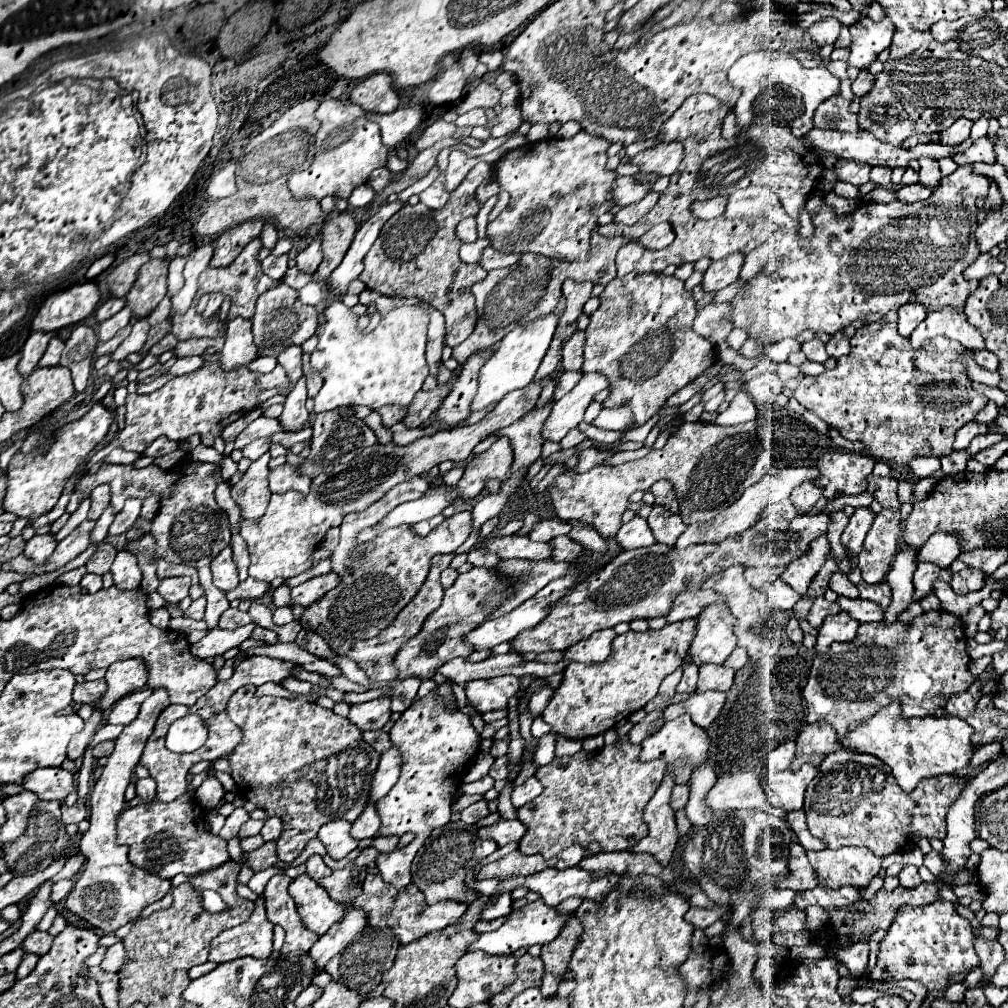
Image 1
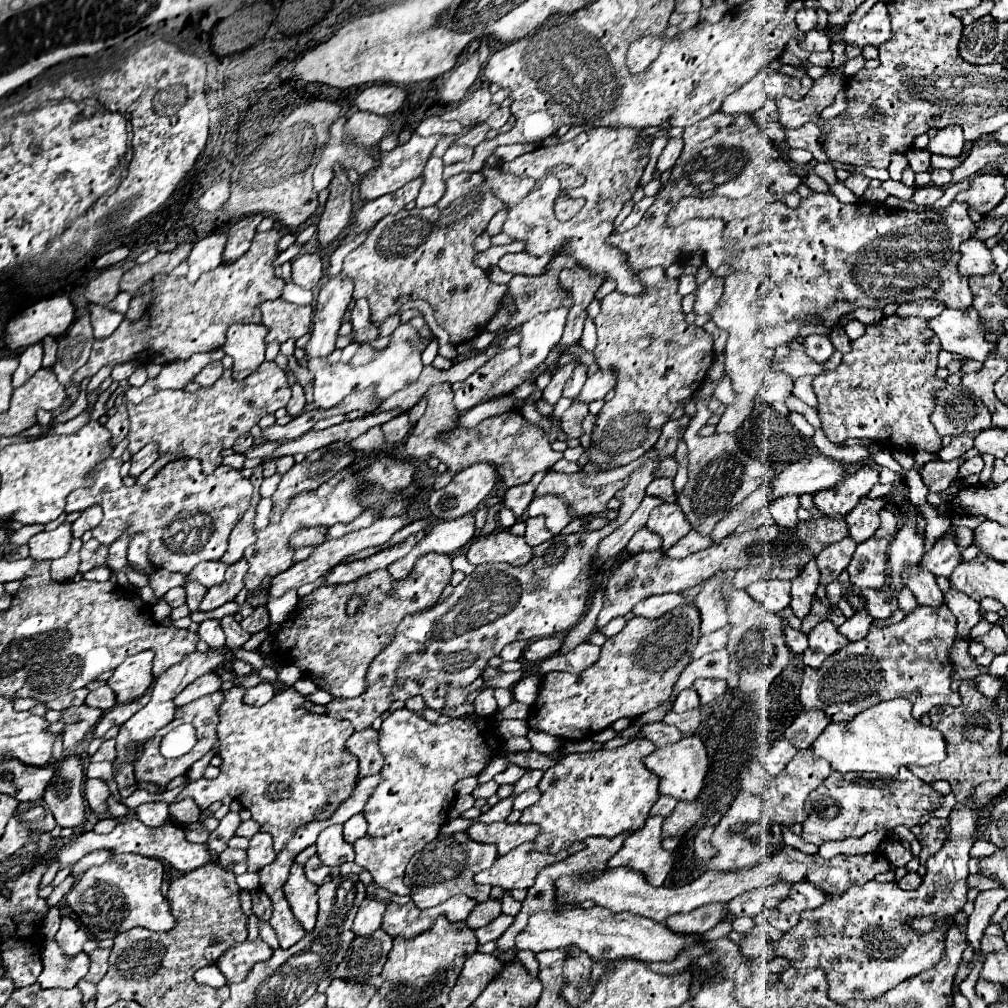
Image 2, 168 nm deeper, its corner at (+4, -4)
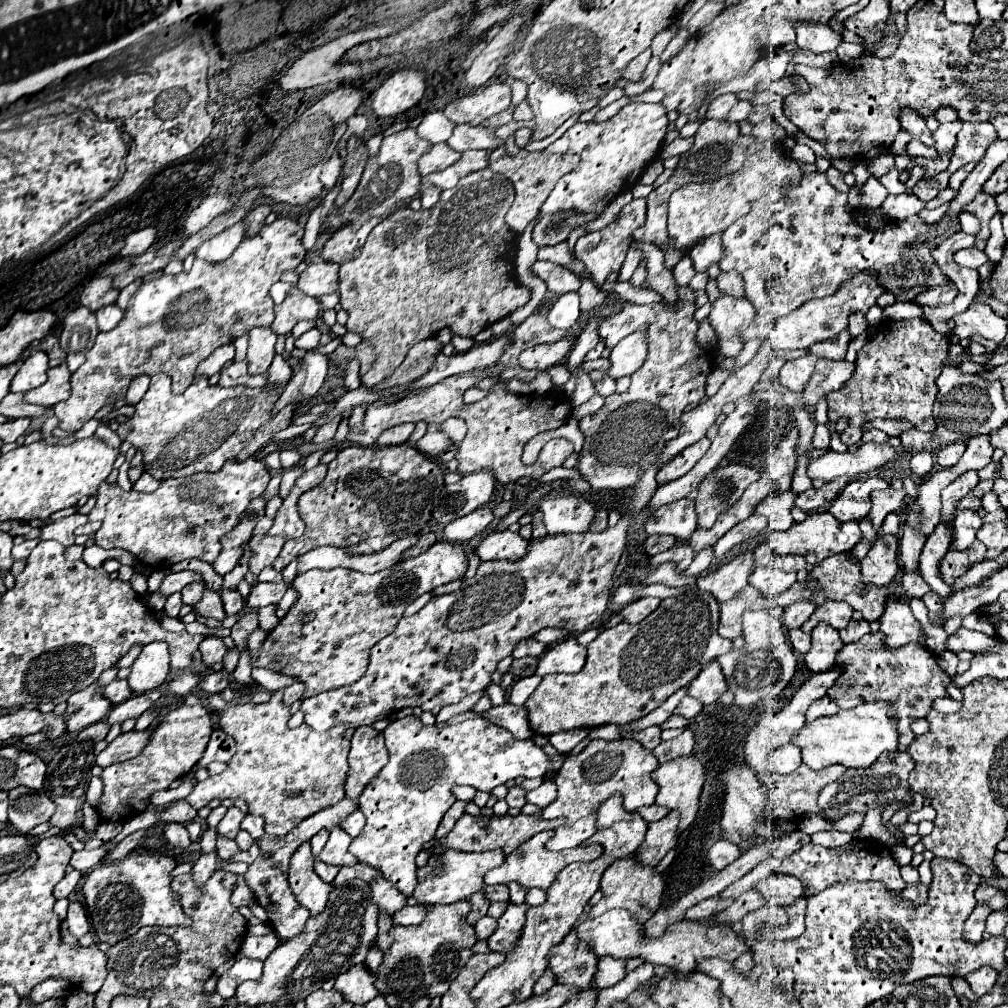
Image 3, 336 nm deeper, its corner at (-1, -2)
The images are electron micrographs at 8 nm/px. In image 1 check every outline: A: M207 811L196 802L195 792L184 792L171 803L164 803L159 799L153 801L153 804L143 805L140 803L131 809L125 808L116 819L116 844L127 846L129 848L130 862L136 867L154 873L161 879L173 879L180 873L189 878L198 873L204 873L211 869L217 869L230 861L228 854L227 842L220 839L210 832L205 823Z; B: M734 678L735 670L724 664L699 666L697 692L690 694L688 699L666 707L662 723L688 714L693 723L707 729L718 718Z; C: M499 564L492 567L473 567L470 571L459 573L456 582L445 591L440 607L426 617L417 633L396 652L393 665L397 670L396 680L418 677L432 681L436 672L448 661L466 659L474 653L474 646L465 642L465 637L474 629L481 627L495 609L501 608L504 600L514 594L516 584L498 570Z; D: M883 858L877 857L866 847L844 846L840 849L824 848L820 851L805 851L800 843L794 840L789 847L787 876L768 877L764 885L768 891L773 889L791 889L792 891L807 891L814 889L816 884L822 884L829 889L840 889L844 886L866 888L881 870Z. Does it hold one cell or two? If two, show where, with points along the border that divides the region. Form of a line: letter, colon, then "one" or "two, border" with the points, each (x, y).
A: one
B: two, border (697, 692), (717, 690), (726, 694)
C: one
D: two, border (807, 851), (806, 855), (810, 868), (819, 883)

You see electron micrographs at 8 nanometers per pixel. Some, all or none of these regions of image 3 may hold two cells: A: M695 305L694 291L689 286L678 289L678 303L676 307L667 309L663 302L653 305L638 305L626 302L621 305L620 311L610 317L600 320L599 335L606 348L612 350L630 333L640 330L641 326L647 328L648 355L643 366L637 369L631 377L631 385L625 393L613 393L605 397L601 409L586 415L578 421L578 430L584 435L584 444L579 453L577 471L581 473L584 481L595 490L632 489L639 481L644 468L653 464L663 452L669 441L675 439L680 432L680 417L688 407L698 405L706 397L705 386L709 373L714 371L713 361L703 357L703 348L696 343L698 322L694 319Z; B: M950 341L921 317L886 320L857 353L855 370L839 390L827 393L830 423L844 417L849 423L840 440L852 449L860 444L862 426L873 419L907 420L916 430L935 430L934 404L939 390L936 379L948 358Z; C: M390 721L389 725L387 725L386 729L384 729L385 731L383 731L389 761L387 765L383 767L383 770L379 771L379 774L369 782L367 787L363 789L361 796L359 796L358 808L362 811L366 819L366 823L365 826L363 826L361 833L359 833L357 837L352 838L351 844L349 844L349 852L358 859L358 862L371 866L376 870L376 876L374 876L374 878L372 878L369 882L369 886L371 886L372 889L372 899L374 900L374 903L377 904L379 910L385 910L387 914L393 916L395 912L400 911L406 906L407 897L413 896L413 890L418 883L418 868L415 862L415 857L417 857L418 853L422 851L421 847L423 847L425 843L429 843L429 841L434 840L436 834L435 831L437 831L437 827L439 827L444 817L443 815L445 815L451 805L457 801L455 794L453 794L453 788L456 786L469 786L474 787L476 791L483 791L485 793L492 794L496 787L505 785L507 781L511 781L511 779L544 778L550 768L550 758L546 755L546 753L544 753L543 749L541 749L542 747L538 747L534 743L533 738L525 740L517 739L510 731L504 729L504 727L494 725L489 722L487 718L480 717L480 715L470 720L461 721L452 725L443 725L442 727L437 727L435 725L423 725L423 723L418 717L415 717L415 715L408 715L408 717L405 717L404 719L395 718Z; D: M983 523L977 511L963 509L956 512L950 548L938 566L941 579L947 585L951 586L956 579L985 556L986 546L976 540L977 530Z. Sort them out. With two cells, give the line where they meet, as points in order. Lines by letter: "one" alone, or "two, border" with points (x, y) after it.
A: one
B: one
C: two, border (376, 870), (391, 883), (406, 897)
D: two, border (976, 540), (965, 549), (956, 550), (950, 548)

